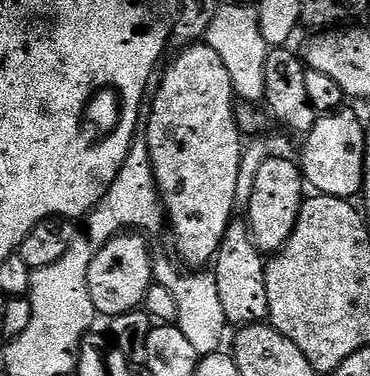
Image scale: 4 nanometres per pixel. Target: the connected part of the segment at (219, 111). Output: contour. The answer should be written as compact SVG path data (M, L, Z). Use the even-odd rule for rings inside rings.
M199 43L181 50L177 56L178 58L167 67L166 74L158 85L150 122L147 125L145 122L144 125L144 136L148 139L158 193L166 206L168 229L174 232L173 248L187 266L206 267L218 256L224 231L235 216L234 200L240 197L244 137L239 130L238 120L234 118L236 94L230 72L224 67L220 55L207 43Z

